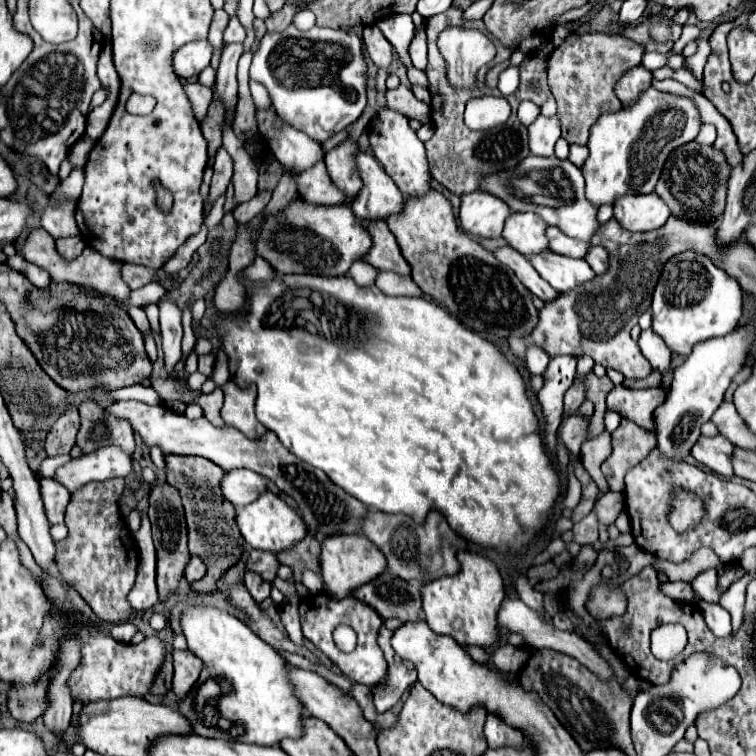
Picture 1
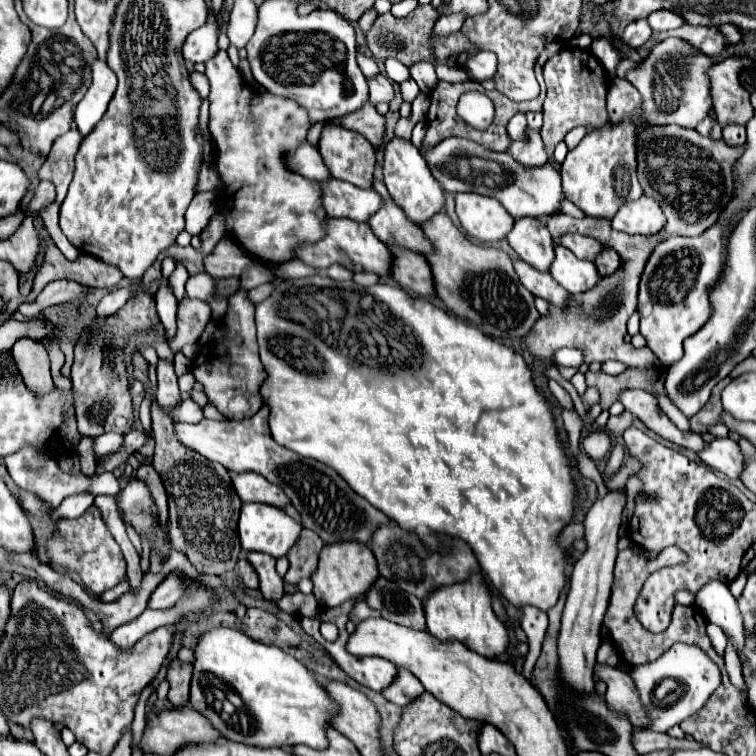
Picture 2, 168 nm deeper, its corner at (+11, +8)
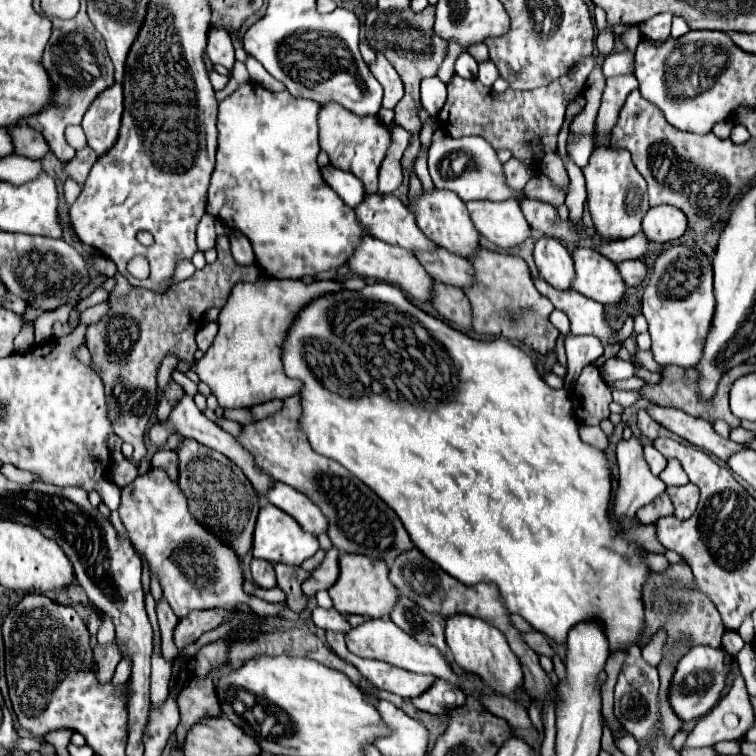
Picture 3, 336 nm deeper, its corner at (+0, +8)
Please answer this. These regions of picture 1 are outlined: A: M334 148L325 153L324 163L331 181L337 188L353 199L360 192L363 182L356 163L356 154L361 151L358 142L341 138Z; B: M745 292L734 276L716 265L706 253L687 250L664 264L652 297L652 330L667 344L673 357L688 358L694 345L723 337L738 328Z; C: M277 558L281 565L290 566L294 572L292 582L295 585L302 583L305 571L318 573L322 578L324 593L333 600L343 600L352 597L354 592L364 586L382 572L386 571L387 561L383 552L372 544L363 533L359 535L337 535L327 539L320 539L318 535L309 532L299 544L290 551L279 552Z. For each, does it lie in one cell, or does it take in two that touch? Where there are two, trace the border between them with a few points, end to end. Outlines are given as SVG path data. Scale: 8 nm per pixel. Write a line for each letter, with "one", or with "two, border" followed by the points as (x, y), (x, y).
A: one
B: one
C: two, border (323, 540), (319, 555), (319, 573)

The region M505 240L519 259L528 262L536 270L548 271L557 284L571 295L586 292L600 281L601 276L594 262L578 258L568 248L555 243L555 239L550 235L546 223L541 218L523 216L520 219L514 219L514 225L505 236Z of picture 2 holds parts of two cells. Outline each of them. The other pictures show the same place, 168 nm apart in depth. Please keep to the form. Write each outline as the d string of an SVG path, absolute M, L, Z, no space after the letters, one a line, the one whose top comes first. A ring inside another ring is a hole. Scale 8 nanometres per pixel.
M530 216L514 219L514 225L505 240L519 259L528 262L536 270L547 272L550 268L555 256L555 239L543 219Z
M555 243L554 254L547 271L571 295L586 292L600 281L601 276L593 261L576 257L568 248L558 243Z

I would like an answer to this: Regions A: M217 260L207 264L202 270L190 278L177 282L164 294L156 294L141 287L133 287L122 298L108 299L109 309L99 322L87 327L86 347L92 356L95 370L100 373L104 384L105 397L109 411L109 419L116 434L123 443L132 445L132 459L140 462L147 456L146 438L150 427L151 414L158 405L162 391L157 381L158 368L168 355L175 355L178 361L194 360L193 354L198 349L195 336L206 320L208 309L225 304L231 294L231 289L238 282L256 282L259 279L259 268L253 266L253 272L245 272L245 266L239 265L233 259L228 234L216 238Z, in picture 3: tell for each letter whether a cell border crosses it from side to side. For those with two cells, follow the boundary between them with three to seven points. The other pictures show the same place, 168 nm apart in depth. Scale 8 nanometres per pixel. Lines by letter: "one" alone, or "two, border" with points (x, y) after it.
A: one

